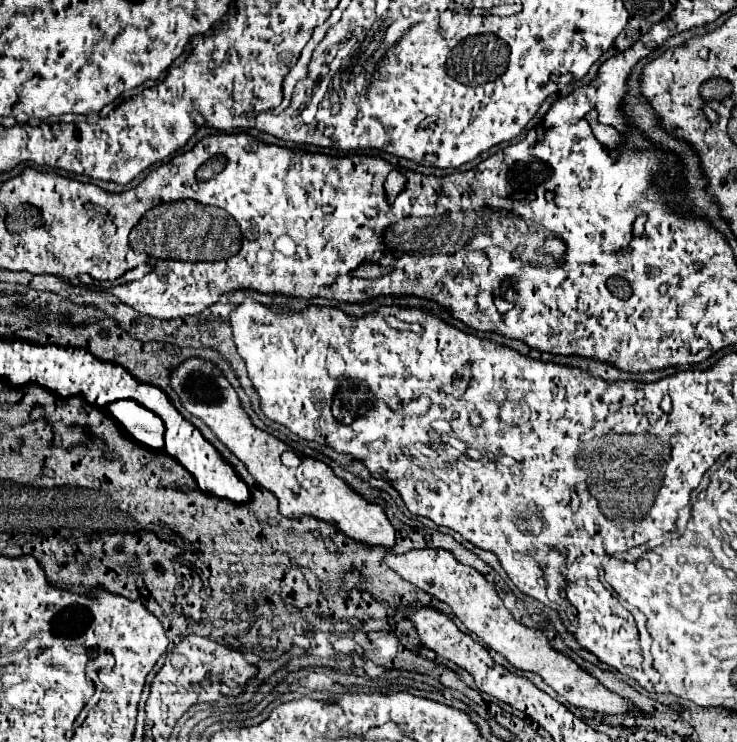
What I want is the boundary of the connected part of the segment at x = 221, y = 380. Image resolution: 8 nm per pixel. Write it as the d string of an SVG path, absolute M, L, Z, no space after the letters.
M190 358L188 362L184 362L172 372L172 388L180 396L184 408L194 416L202 418L212 428L218 440L226 444L230 452L234 452L236 458L240 458L246 464L248 472L258 480L258 484L274 492L274 496L280 502L282 516L286 518L314 516L318 520L338 526L342 534L346 534L356 542L366 544L368 548L394 546L396 532L388 522L384 510L376 504L368 504L360 494L350 490L346 482L336 478L334 472L324 462L314 458L304 458L296 468L286 468L282 464L280 456L286 452L286 444L258 430L250 422L248 414L240 406L236 390L230 386L230 382L220 374L220 370L214 364L204 362L200 358Z

